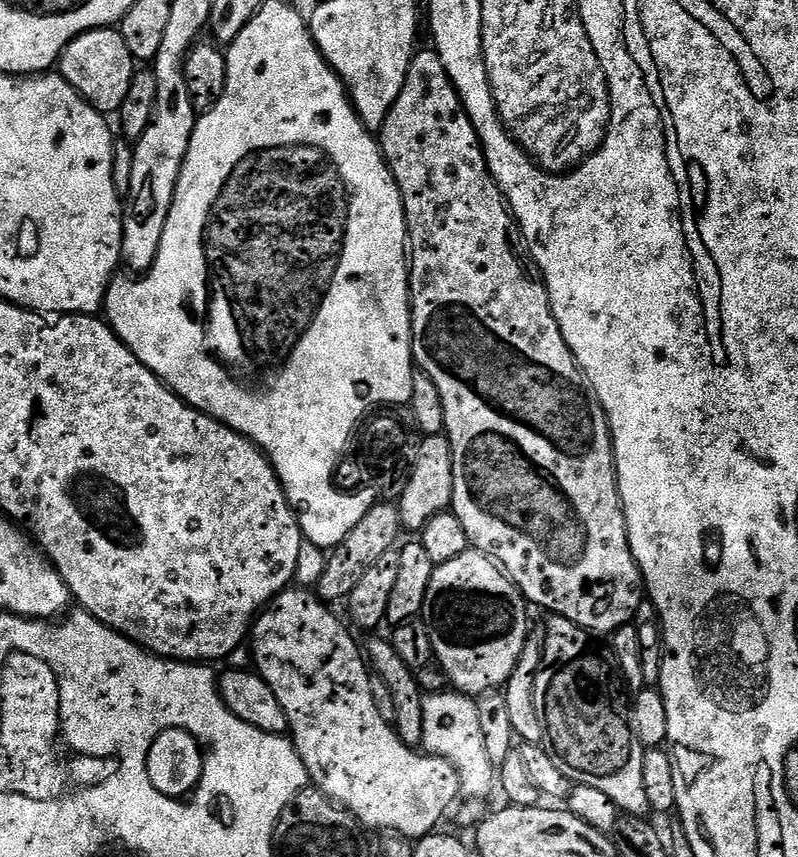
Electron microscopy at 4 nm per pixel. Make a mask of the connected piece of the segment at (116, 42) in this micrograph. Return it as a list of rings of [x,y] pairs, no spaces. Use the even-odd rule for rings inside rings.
[[[115,27],[95,28],[83,32],[64,47],[58,61],[59,75],[64,77],[74,91],[92,108],[105,114],[119,113],[126,93],[130,91],[130,82],[138,71],[137,61],[132,59],[122,34]]]

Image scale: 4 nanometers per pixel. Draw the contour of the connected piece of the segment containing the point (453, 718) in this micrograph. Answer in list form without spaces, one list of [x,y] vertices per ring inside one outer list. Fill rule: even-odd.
[[[455,690],[439,692],[433,696],[425,695],[422,706],[422,748],[425,753],[442,758],[454,766],[454,770],[460,779],[460,791],[467,799],[487,801],[488,795],[498,788],[498,768],[490,762],[486,755],[486,742],[482,738],[482,730],[478,723],[478,706],[473,697],[463,695]]]

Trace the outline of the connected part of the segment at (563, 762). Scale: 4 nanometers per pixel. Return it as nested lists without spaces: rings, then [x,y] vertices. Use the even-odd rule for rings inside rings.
[[[555,614],[549,615],[547,619],[532,701],[536,707],[536,716],[544,727],[550,758],[573,785],[594,786],[594,790],[606,794],[606,798],[610,798],[610,802],[614,802],[621,813],[644,816],[649,811],[646,789],[642,783],[642,758],[646,749],[640,745],[636,736],[632,708],[620,674],[620,665],[611,647],[604,645],[603,648],[593,633]]]

